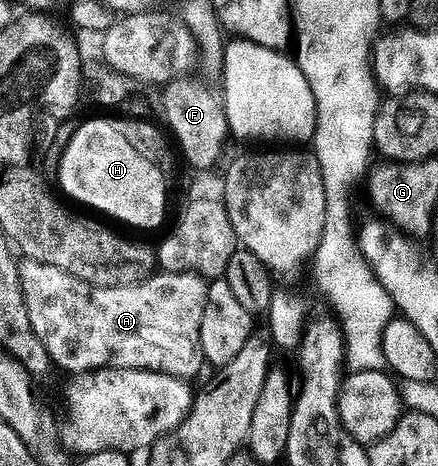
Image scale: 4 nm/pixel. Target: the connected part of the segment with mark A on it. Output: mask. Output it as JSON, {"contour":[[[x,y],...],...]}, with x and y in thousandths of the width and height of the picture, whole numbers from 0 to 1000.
{"contour":[[[66,554],[41,558],[46,622],[64,665],[64,691],[82,708],[82,725],[114,762],[116,775],[158,803],[217,790],[336,790],[386,807],[436,811],[466,790],[457,751],[457,682],[466,674],[473,603],[447,584],[374,584],[336,590],[304,605],[265,614],[217,614],[114,571]]]}

